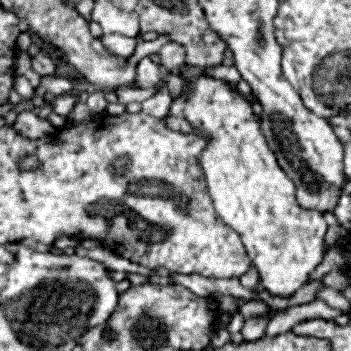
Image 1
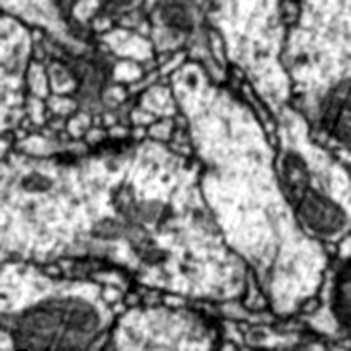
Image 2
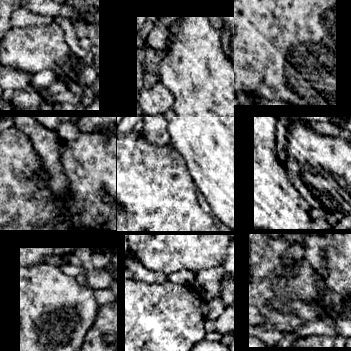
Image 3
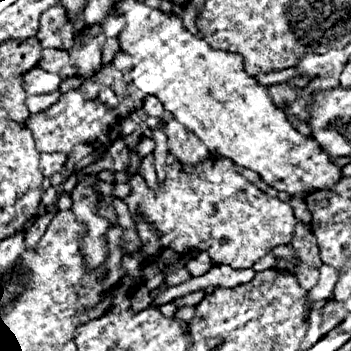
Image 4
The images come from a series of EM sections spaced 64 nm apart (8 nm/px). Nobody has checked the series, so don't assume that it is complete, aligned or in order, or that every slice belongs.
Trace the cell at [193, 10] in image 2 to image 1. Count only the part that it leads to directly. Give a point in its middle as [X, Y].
[166, 6]

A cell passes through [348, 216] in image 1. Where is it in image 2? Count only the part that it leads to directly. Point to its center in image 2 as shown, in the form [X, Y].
[349, 250]

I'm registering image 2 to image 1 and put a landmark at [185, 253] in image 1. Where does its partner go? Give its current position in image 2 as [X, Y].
[189, 277]

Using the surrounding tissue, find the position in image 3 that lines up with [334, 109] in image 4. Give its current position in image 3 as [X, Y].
[323, 164]

